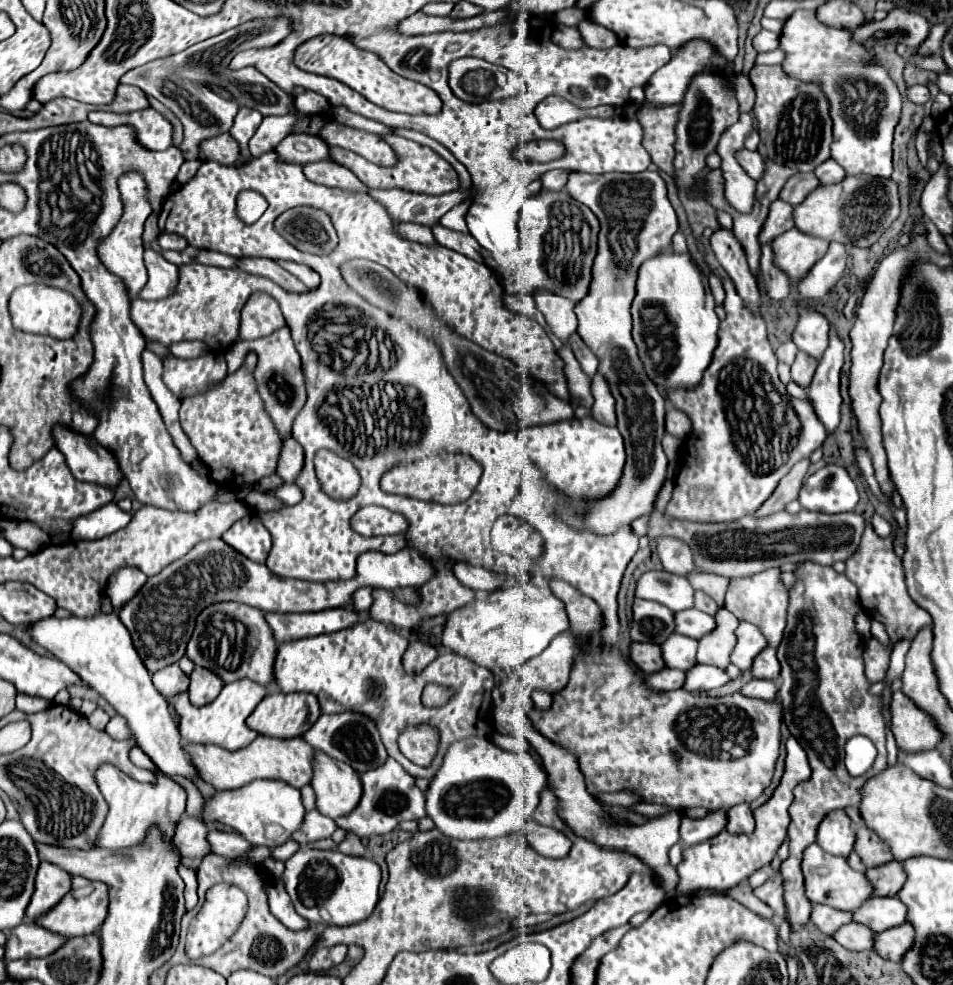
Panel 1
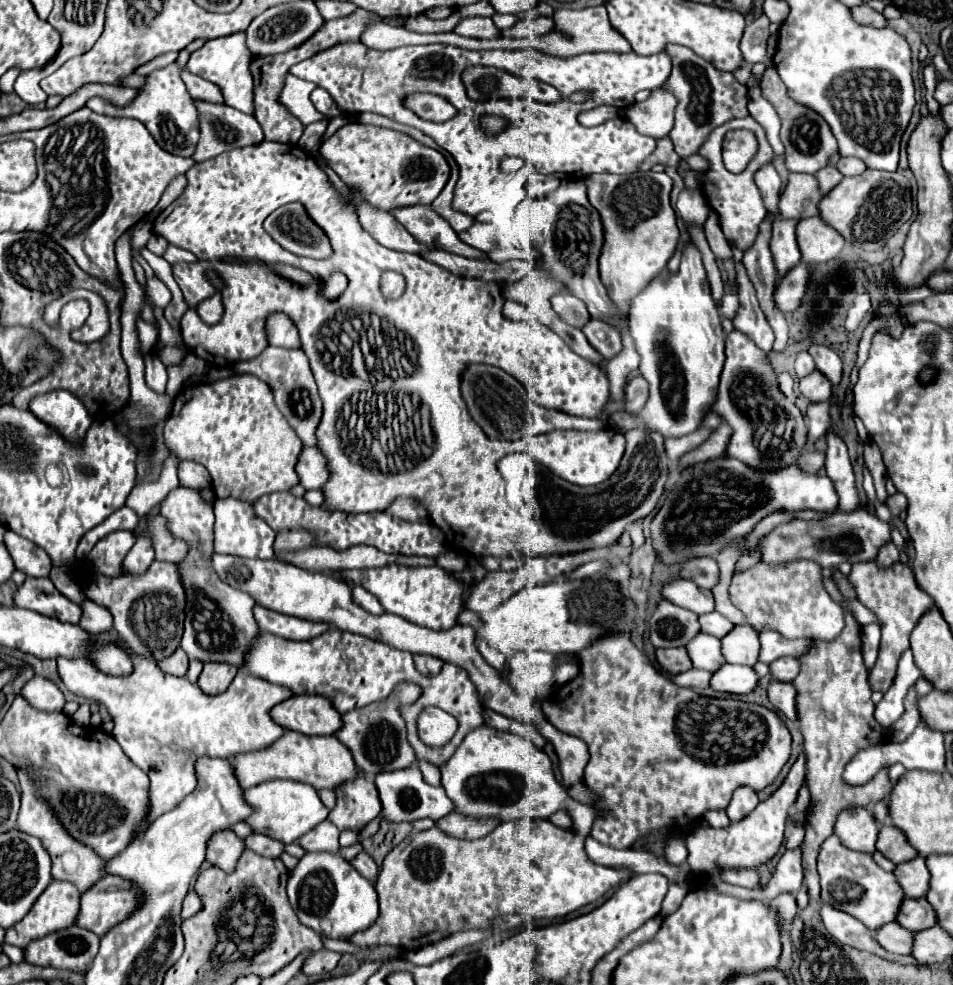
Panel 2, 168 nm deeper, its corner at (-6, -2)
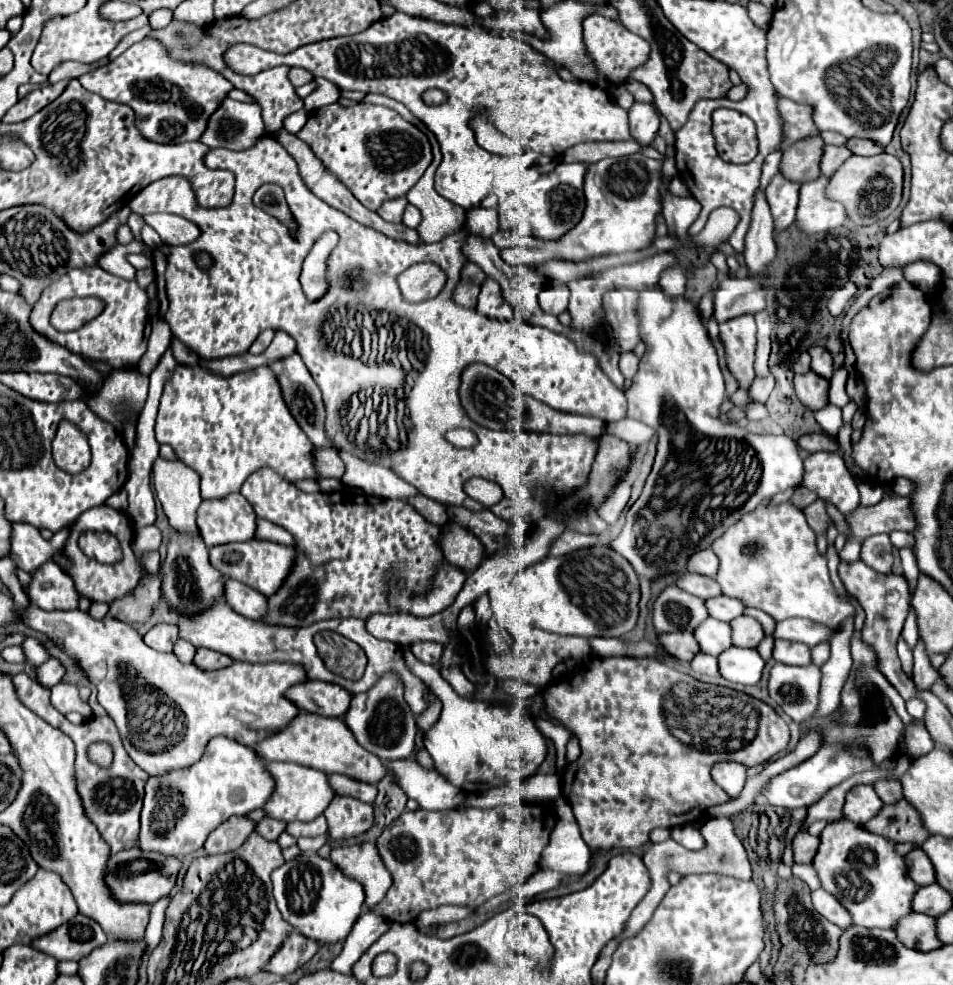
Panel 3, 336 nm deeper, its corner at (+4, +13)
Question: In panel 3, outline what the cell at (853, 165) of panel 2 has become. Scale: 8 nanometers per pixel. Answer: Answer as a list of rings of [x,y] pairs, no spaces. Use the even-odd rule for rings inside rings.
[[[848,139],[846,141],[846,147],[854,153],[854,155],[878,155],[882,153],[882,147],[876,145],[874,141],[868,141],[868,139]]]

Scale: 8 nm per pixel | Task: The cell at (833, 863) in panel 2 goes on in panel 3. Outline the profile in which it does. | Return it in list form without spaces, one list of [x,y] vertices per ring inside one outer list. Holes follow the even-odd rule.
[[[846,819],[830,821],[820,833],[818,853],[812,861],[820,885],[834,895],[852,915],[856,925],[892,929],[896,921],[908,915],[912,895],[918,885],[908,877],[904,857],[894,851],[894,843],[858,827]]]

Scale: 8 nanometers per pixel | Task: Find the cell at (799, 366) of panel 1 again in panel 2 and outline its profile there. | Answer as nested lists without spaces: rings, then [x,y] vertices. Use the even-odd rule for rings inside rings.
[[[816,370],[800,380],[800,392],[810,402],[828,402],[832,398],[832,384],[824,374]]]

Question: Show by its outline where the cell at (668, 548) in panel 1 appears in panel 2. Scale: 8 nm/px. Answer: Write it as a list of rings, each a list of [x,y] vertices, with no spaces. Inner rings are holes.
[[[692,558],[682,564],[680,576],[692,580],[704,590],[712,590],[720,578],[720,572],[714,558]]]

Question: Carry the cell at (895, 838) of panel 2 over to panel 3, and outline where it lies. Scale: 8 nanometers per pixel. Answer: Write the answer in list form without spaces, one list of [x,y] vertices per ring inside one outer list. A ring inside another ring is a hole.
[[[904,799],[892,805],[884,805],[880,813],[866,823],[866,829],[894,843],[914,843],[914,845],[922,845],[922,841],[926,841],[926,837],[930,835],[922,827],[916,809]]]

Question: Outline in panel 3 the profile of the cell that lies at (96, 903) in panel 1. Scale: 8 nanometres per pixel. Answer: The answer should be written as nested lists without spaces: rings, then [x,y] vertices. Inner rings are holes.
[[[138,847],[112,853],[106,863],[106,887],[116,901],[122,903],[146,903],[152,905],[160,897],[168,895],[176,883],[180,861],[176,857],[164,857],[160,853],[144,853]]]

